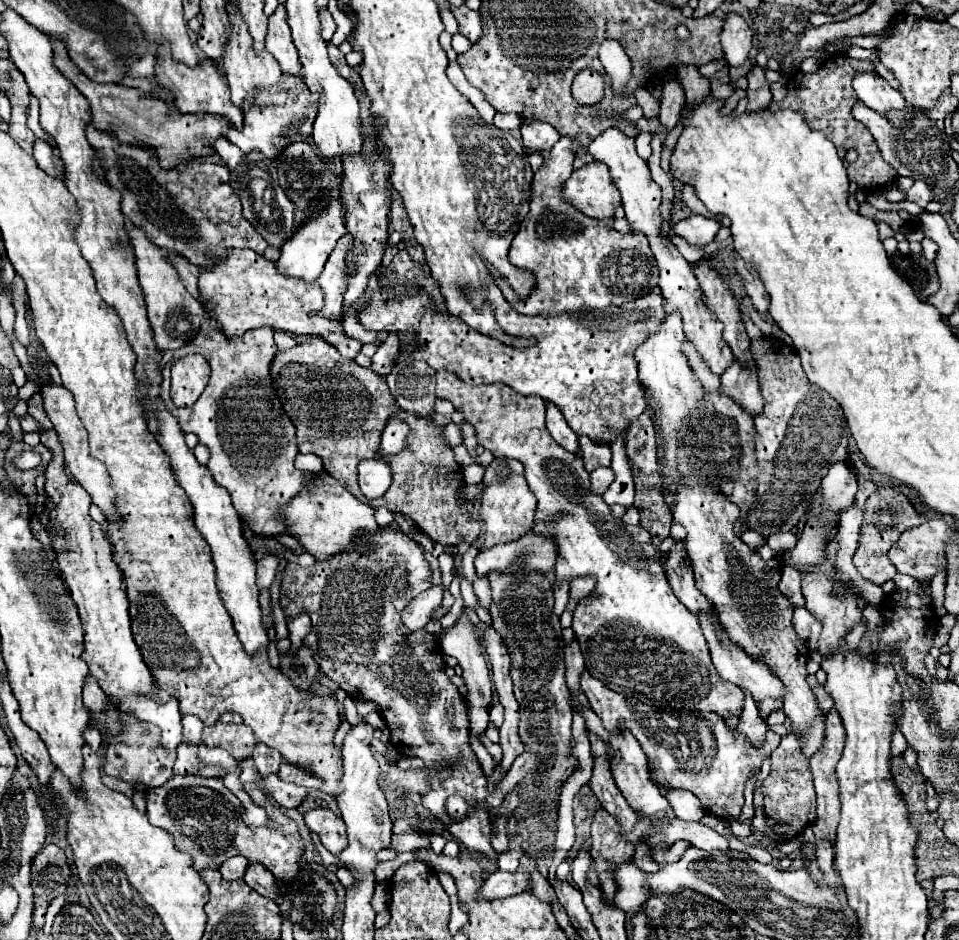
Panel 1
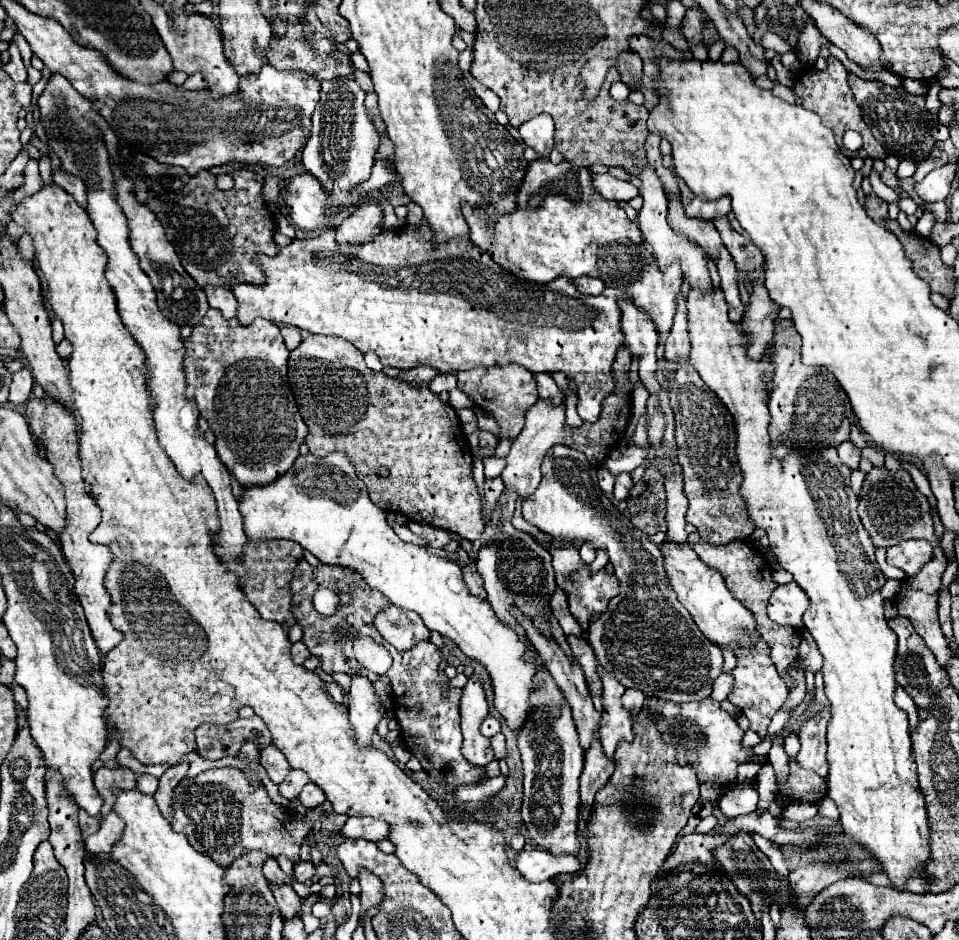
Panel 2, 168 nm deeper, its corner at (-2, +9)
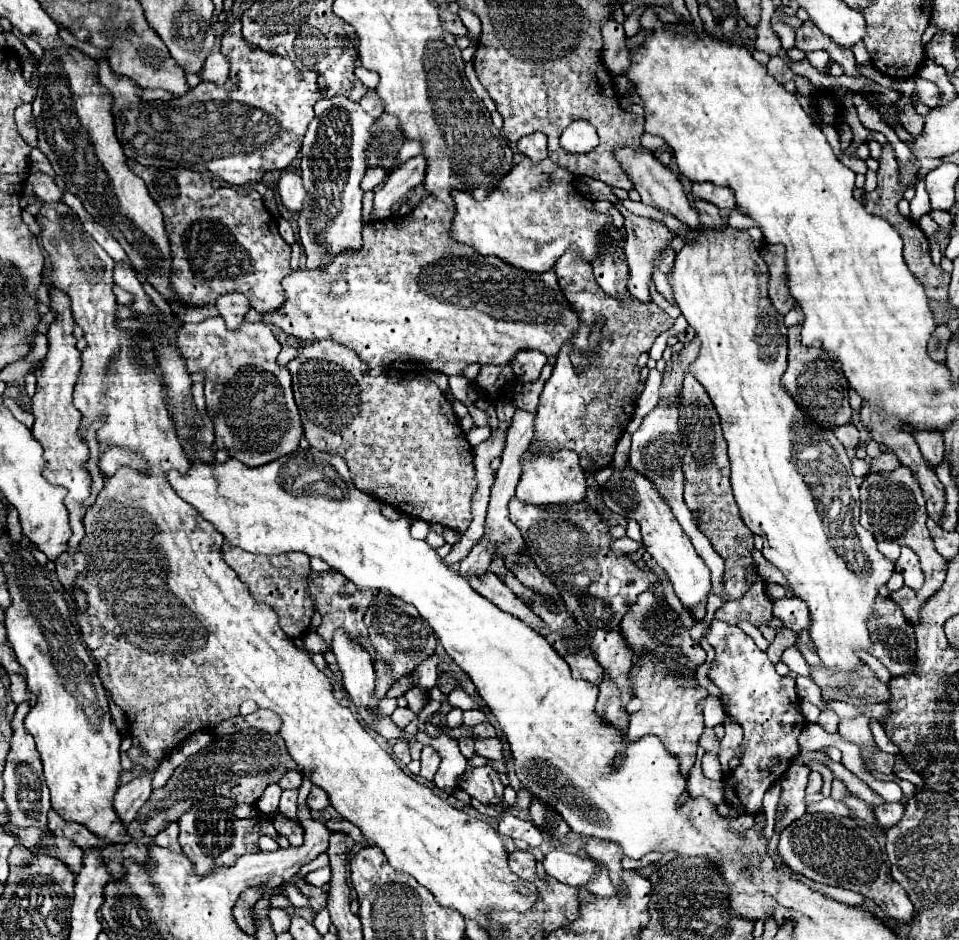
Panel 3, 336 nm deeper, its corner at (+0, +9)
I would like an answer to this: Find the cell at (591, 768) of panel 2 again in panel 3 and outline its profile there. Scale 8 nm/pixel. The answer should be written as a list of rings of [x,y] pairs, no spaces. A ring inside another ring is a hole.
[[[603,679],[599,685],[599,699],[597,699],[597,715],[603,721],[609,721],[615,729],[619,729],[621,733],[627,731],[627,723],[629,723],[629,713],[621,707],[619,703],[619,689],[615,683]]]

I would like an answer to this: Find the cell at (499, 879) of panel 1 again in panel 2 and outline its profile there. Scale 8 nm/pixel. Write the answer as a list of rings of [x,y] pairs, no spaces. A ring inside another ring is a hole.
[[[533,849],[533,851],[521,851],[515,869],[523,873],[525,879],[539,883],[545,879],[555,879],[559,875],[575,875],[581,871],[581,861],[575,855],[553,855],[549,851]]]

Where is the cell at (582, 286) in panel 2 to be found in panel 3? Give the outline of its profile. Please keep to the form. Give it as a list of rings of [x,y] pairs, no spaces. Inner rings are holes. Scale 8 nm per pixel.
[[[573,247],[567,249],[567,253],[563,253],[563,257],[555,263],[559,285],[573,309],[579,313],[583,325],[575,333],[575,339],[561,347],[557,365],[543,387],[535,415],[531,451],[551,453],[557,449],[573,449],[581,459],[581,467],[587,473],[595,473],[611,465],[617,439],[625,433],[625,427],[633,419],[635,401],[643,391],[637,357],[651,349],[655,339],[673,325],[673,319],[655,303],[643,305],[641,301],[633,301],[631,305],[623,305],[621,301],[607,297],[605,291],[597,285],[591,265],[579,259],[581,257]],[[597,315],[601,315],[605,321],[599,357],[595,357],[587,371],[577,373],[569,361],[569,353],[573,347],[583,351],[587,349],[591,321],[595,321]]]

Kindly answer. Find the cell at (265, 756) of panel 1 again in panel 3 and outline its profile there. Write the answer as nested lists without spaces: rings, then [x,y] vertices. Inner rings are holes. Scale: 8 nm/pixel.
[[[291,769],[291,771],[287,771],[287,773],[279,779],[279,787],[281,787],[281,789],[295,789],[295,787],[301,785],[301,781],[303,781],[301,773]]]

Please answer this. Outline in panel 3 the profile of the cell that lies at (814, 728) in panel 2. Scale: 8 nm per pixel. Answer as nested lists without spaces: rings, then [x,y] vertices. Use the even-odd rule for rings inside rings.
[[[791,765],[787,773],[781,777],[781,803],[787,803],[787,811],[781,821],[777,821],[777,829],[785,829],[791,821],[799,819],[805,813],[805,785],[811,769],[807,765]]]

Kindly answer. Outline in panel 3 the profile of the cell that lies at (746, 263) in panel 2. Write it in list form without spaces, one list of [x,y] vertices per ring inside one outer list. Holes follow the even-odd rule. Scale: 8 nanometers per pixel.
[[[695,201],[693,205],[695,205],[695,209],[699,211],[701,223],[703,223],[705,227],[711,227],[711,229],[717,229],[717,231],[727,227],[723,213],[721,213],[715,205],[711,205],[711,203],[707,203],[707,201]]]

